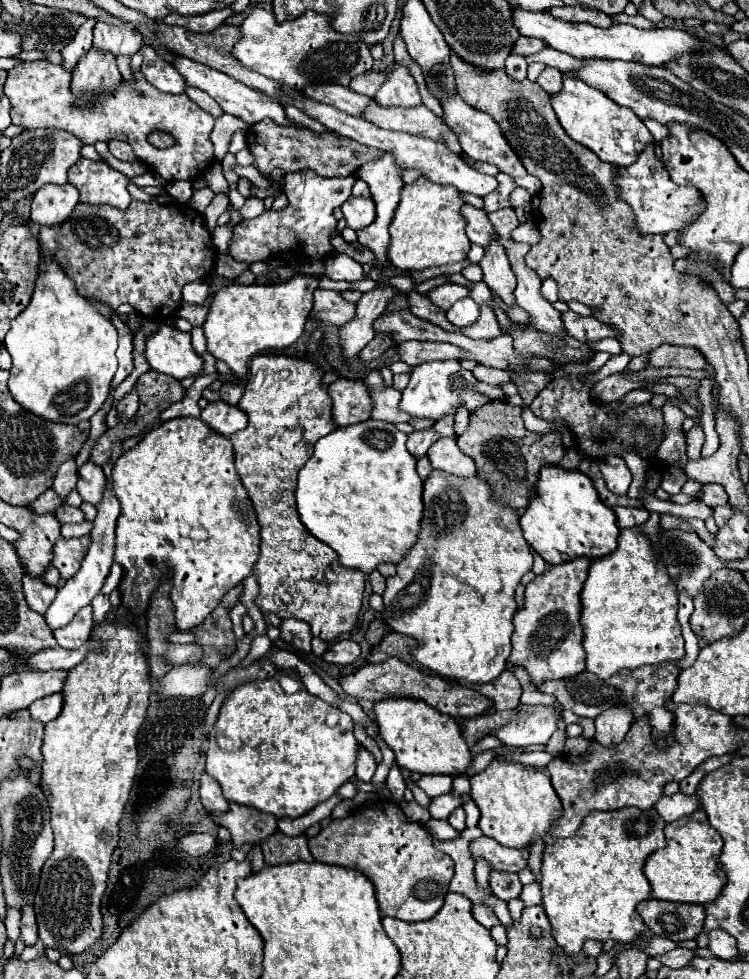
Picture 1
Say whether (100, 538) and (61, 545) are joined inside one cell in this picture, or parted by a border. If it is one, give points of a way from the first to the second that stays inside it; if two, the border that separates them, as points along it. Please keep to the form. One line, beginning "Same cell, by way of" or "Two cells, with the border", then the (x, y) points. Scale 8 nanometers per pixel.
Two cells, with the border (66, 581), (73, 578), (73, 576), (79, 571), (79, 568), (81, 568), (81, 562), (85, 559), (86, 553), (89, 549), (89, 535)

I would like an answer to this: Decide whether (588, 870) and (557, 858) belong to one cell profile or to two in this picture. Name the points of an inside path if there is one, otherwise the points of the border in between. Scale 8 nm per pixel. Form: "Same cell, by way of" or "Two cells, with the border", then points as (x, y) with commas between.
Same cell, by way of (571, 860)

